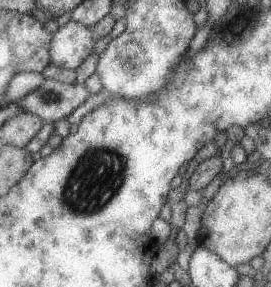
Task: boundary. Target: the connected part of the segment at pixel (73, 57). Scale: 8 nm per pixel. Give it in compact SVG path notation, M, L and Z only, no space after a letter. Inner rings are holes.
M69 20L53 33L50 44L50 62L64 69L76 69L95 48L92 28Z

